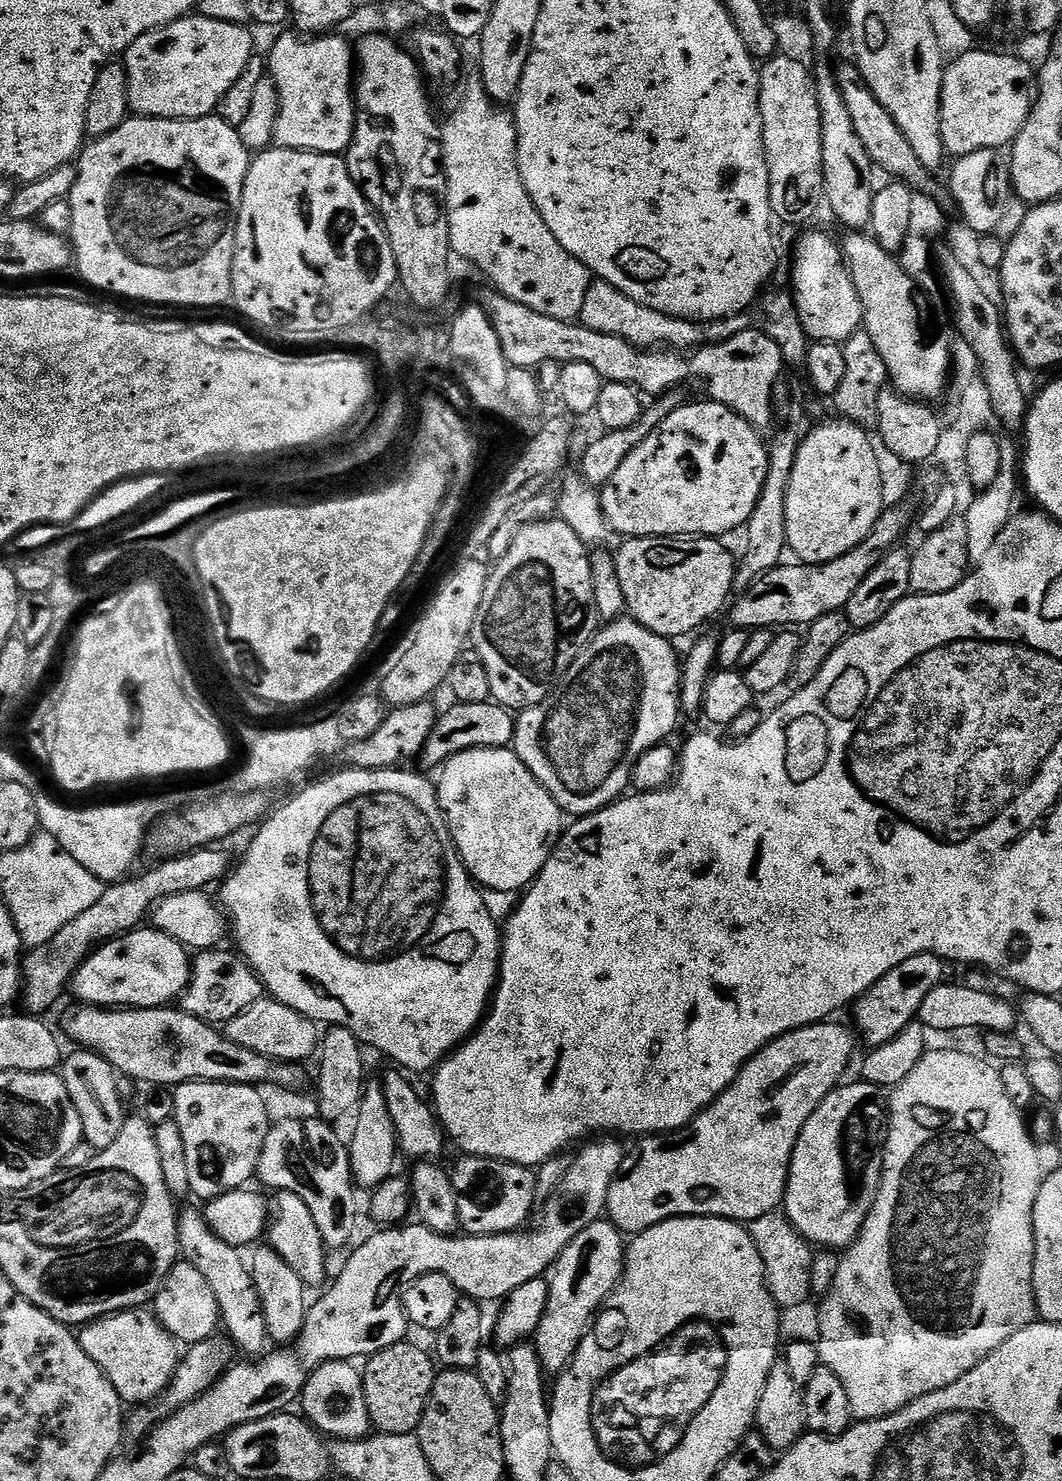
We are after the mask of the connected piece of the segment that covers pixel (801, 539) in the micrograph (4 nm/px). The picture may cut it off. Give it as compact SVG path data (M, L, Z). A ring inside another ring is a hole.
M833 418L828 420L825 424L820 424L807 437L806 435L801 439L799 448L797 450L797 458L794 462L793 472L790 474L788 492L785 494L785 538L787 540L787 547L792 550L796 556L797 561L806 564L825 564L834 558L842 558L842 554L846 554L850 550L854 550L854 546L858 546L868 537L874 530L874 526L878 522L880 513L885 511L885 506L882 500L882 481L878 474L878 465L874 453L870 450L870 444L867 442L868 432L857 424L841 418Z

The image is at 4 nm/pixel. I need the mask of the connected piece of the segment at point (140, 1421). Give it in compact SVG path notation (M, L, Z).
M217 1334L210 1340L203 1340L197 1344L191 1345L187 1349L188 1352L179 1357L176 1369L172 1375L172 1381L166 1386L166 1390L161 1396L157 1396L147 1406L136 1406L127 1413L126 1416L126 1436L130 1441L143 1441L148 1433L166 1419L167 1416L172 1416L176 1411L185 1404L194 1402L202 1394L206 1394L215 1384L218 1383L221 1376L232 1367L238 1356L238 1349L227 1335Z

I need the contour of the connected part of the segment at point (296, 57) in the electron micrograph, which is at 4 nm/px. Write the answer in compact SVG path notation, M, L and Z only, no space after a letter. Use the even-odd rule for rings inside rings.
M292 32L272 44L274 55L292 59L291 147L324 152L327 156L347 153L356 125L353 45L336 36L340 34L307 36Z

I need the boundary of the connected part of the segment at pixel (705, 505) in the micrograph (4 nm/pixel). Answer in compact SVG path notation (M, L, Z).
M707 398L701 399L701 404L681 403L679 408L673 412L649 434L641 444L618 466L614 473L614 478L606 482L603 488L599 489L600 509L606 518L606 522L624 538L635 538L637 536L682 536L691 538L694 536L711 536L713 538L724 538L727 532L732 532L735 528L743 529L748 523L751 514L754 512L755 504L763 490L763 483L766 482L768 466L768 449L765 441L760 441L761 433L746 422L738 413L730 411L726 406L719 404L717 400Z

